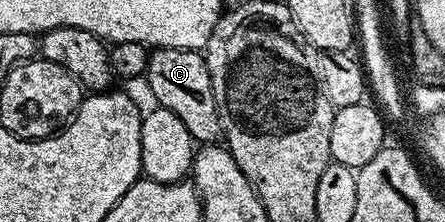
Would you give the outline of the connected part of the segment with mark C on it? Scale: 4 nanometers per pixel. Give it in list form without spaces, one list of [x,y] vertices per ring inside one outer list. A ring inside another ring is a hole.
[[[175,48],[154,49],[143,78],[149,81],[149,90],[157,101],[154,103],[162,110],[175,112],[175,116],[187,124],[187,132],[191,132],[194,143],[213,144],[222,137],[219,112],[211,90],[211,72],[207,72],[204,53]]]

